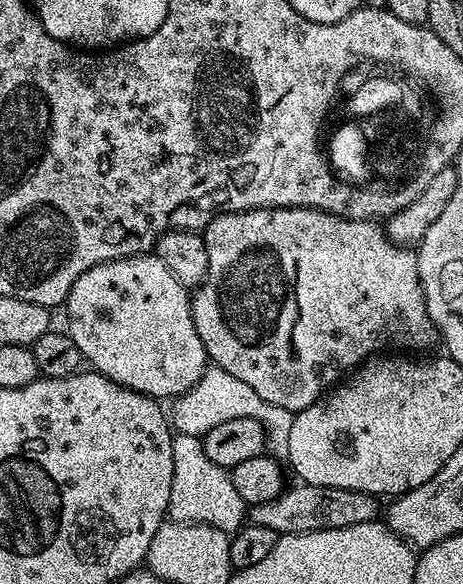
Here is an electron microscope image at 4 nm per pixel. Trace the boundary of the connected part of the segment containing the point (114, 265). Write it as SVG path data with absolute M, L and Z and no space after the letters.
M138 253L135 257L122 257L89 267L89 271L73 283L65 302L66 309L66 332L70 333L73 343L77 343L84 362L94 372L113 379L113 383L126 389L143 393L146 397L174 399L189 391L208 368L209 358L193 323L191 293L177 280L173 271L151 253Z

